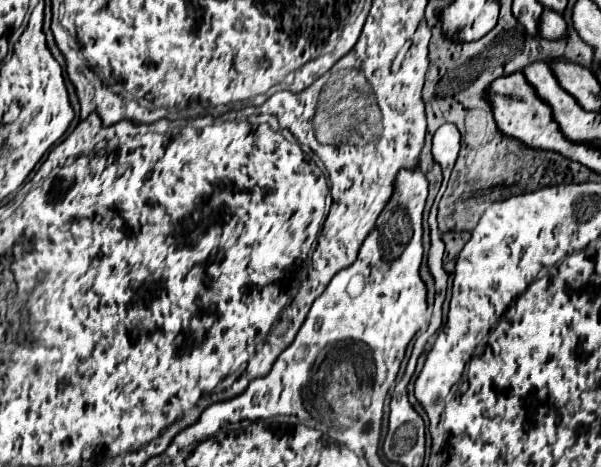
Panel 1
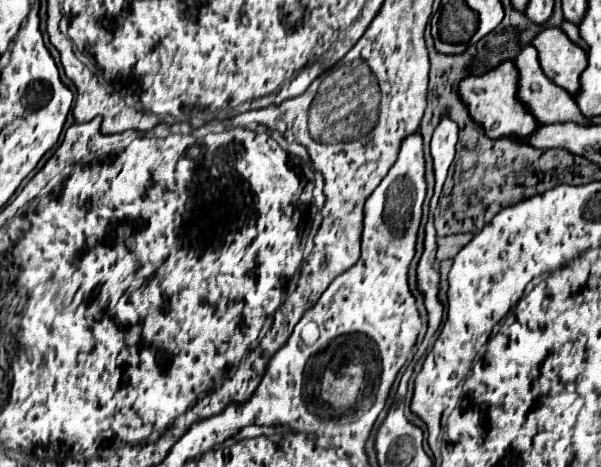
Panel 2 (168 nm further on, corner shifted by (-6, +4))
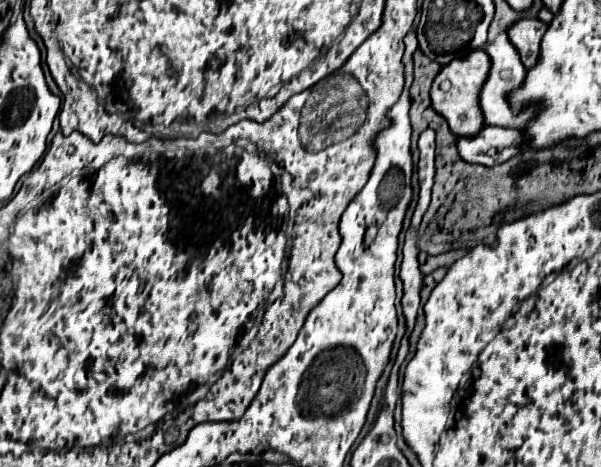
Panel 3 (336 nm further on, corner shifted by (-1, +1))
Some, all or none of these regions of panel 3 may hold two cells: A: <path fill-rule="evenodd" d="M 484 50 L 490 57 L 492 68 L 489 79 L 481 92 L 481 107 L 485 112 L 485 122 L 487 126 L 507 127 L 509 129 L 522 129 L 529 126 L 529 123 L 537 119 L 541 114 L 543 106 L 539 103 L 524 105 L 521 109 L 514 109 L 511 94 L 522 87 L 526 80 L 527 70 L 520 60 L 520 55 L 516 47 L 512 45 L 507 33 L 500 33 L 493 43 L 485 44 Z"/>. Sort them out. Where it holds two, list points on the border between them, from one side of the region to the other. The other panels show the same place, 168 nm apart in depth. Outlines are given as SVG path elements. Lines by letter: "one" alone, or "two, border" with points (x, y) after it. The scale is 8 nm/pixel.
A: one

